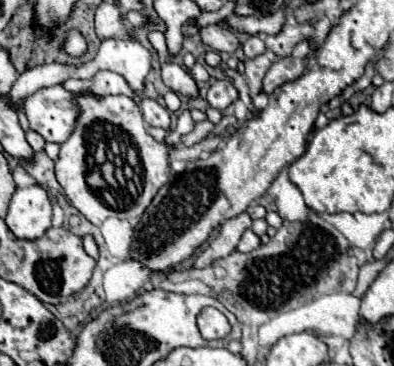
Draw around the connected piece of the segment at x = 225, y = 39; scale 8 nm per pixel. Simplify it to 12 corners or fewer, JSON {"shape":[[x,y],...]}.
{"shape":[[221,24],[201,26],[199,36],[211,50],[233,54],[235,34]]}

